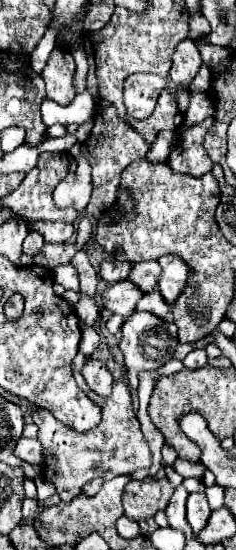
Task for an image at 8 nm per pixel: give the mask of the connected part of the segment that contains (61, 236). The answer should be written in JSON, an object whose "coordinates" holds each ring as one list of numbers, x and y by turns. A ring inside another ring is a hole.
{"coordinates":[[38,221,38,223,28,223,28,227,32,231,38,231,44,235,46,243,66,243,72,233,74,227,68,223,50,223,50,221]]}

